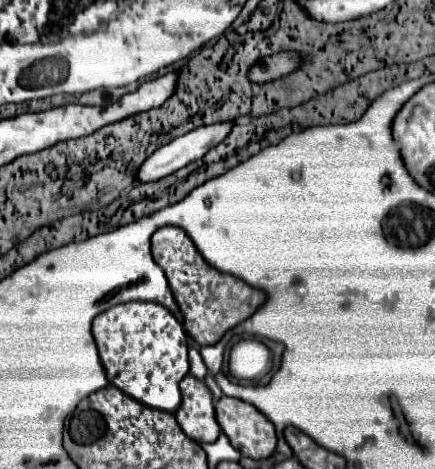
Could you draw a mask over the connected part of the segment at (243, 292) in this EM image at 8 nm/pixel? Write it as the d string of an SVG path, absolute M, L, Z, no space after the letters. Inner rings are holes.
M163 226L151 236L151 252L153 260L163 268L171 292L183 312L183 326L187 334L199 344L217 344L223 334L243 320L251 318L257 308L267 300L267 294L259 288L245 284L243 280L223 274L209 266L205 258L195 248L193 240L187 236L185 230L177 226Z

